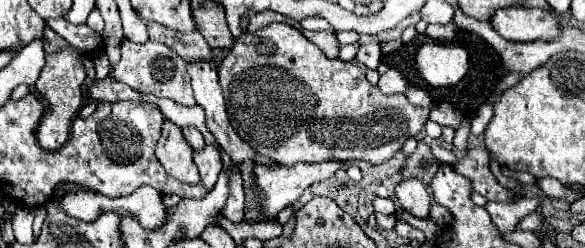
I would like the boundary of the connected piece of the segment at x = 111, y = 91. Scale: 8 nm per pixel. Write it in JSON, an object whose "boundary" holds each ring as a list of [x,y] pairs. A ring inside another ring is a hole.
{"boundary":[[[112,68],[110,74],[100,80],[100,82],[92,82],[88,86],[88,96],[92,100],[102,100],[102,102],[118,102],[118,100],[140,100],[138,92],[134,92],[132,88],[128,88],[126,84],[118,82],[116,78],[112,78]]]}

